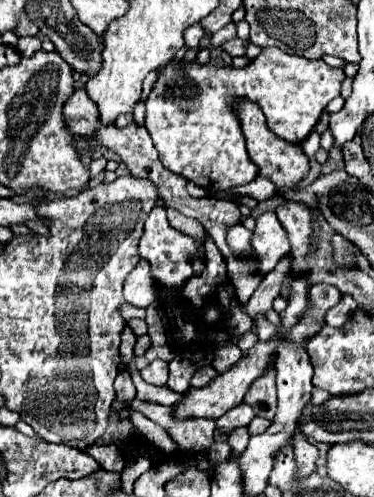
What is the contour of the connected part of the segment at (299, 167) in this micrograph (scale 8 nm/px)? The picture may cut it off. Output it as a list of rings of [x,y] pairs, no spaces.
[[[237,100],[235,112],[237,112],[237,118],[241,122],[241,130],[243,130],[245,142],[247,142],[247,154],[259,166],[259,176],[265,176],[265,178],[273,180],[279,190],[293,188],[307,174],[307,170],[309,170],[309,158],[305,156],[305,152],[301,150],[301,146],[299,144],[291,144],[291,142],[279,138],[277,134],[273,134],[267,128],[263,110],[255,102]]]

